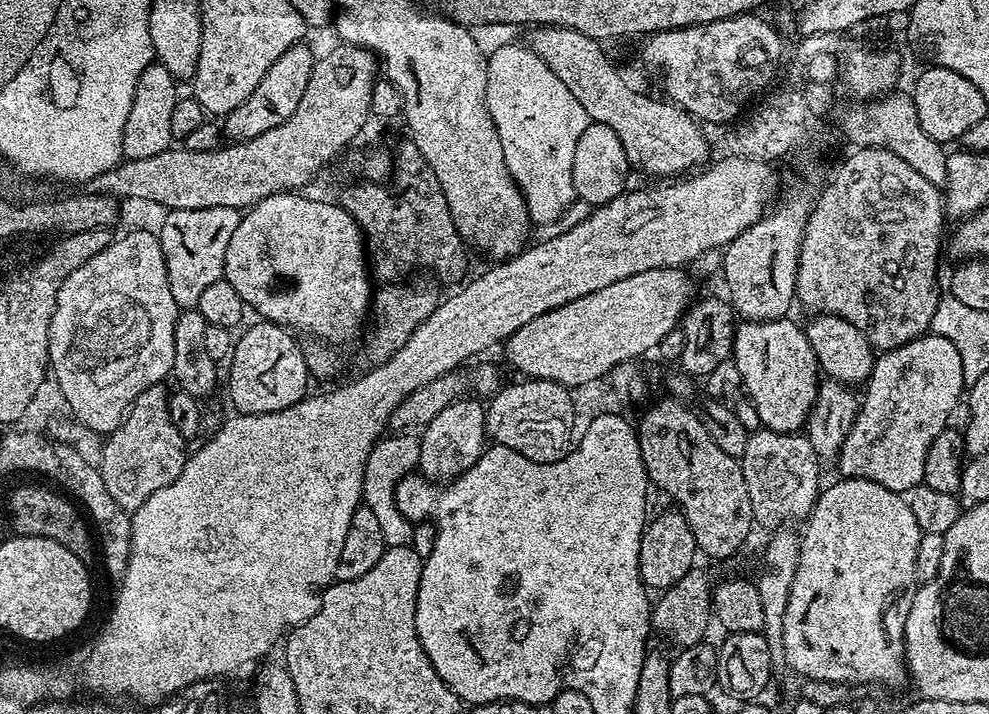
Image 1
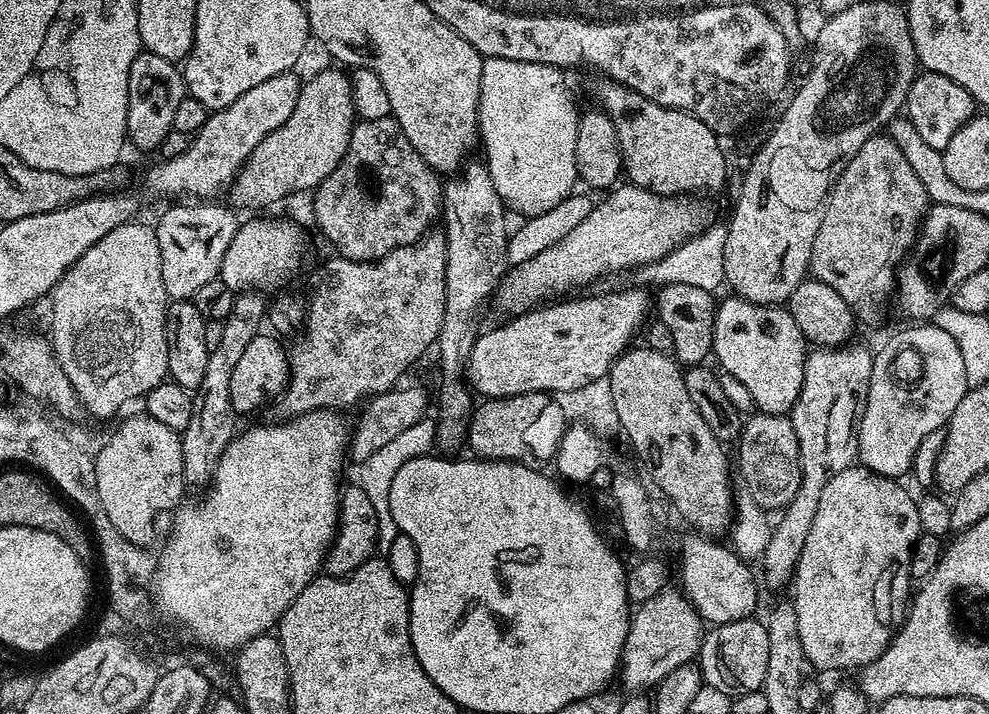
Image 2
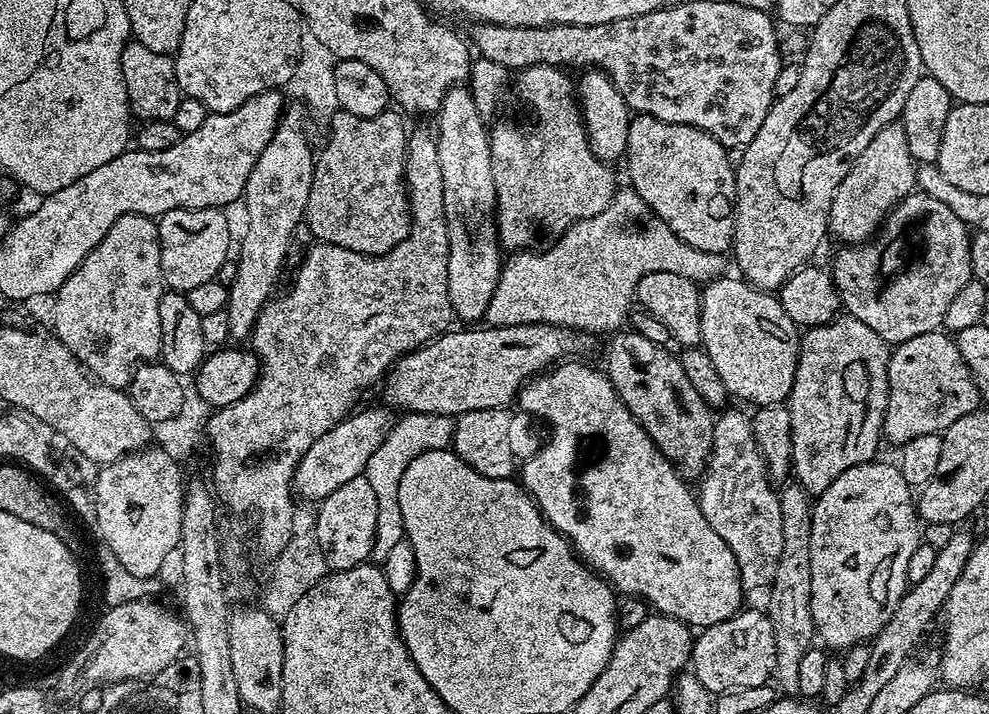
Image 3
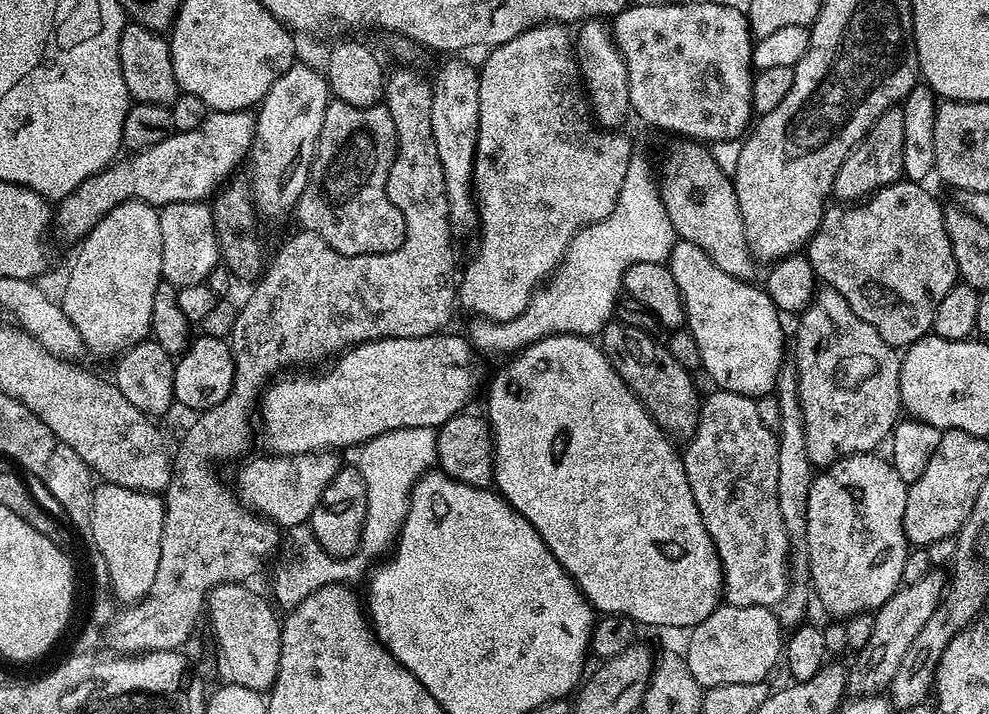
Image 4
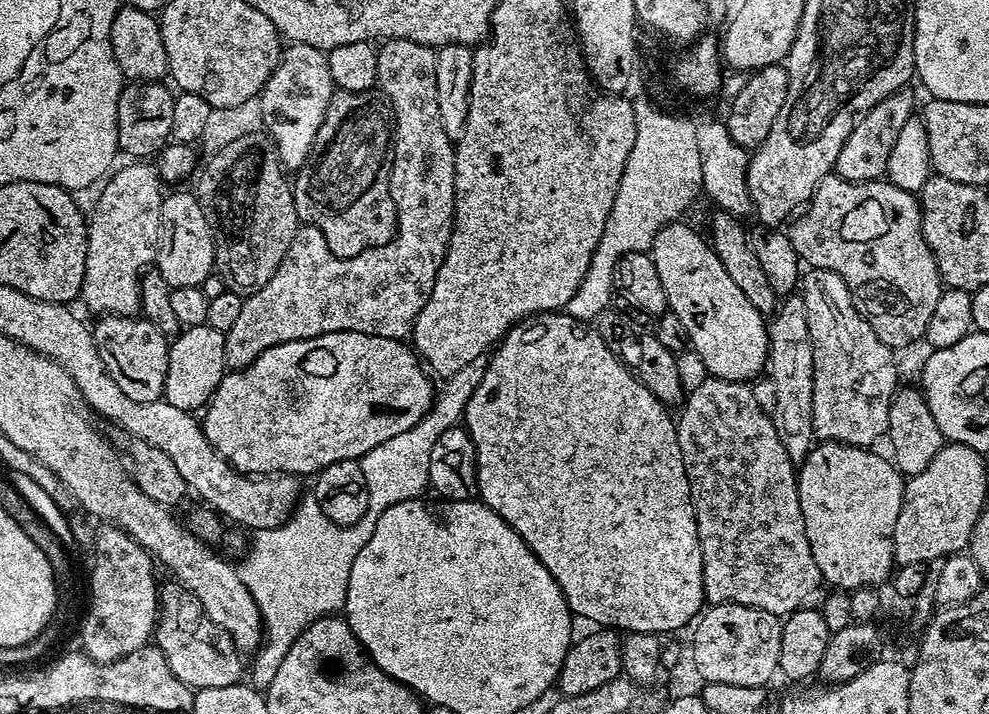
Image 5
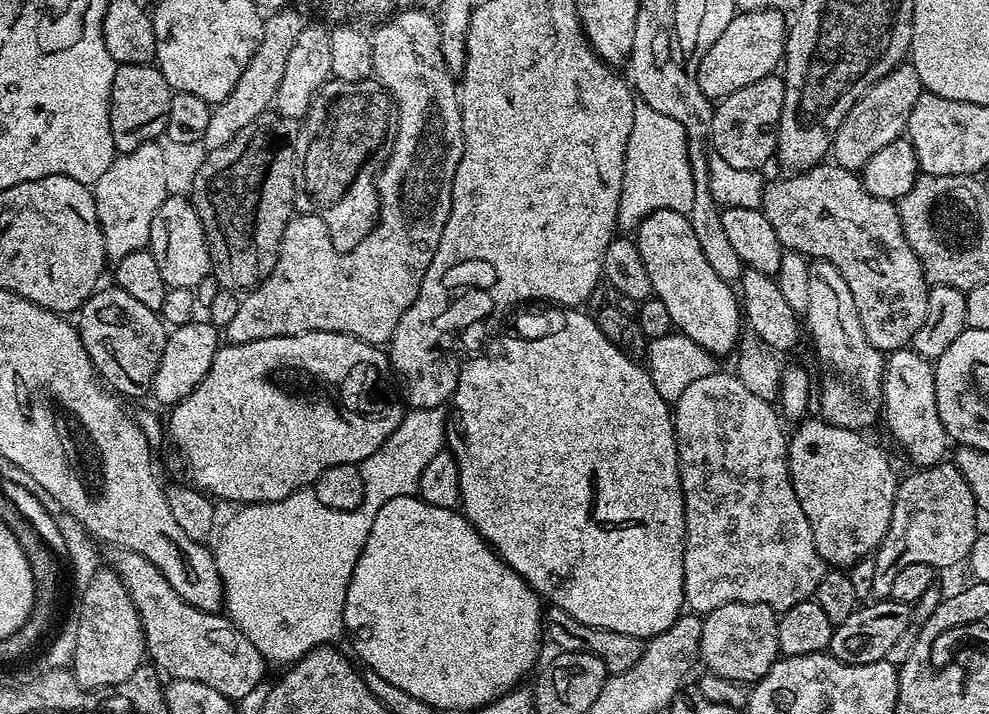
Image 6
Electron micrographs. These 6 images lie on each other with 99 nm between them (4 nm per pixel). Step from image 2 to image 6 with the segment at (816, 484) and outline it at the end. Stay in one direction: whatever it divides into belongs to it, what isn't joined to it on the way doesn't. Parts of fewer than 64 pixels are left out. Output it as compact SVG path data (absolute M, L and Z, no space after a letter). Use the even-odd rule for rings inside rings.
M812 260L810 270L810 303L803 315L806 317L806 332L812 335L812 344L816 347L816 356L824 367L824 381L818 384L819 415L828 423L846 430L868 430L882 412L884 398L884 362L885 353L877 350L866 338L866 330L862 330L862 322L858 318L858 306L854 306L854 294L850 294L850 286L846 286L846 278L838 274L838 270L829 260Z

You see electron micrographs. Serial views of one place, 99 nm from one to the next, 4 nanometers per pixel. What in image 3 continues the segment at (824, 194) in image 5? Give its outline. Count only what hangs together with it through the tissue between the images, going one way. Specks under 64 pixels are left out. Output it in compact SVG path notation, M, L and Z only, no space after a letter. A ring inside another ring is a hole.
M919 190L892 209L886 232L887 228L888 240L873 238L859 246L841 247L830 271L843 311L858 322L866 322L885 344L895 346L943 325L954 294L972 279L972 236L962 218Z

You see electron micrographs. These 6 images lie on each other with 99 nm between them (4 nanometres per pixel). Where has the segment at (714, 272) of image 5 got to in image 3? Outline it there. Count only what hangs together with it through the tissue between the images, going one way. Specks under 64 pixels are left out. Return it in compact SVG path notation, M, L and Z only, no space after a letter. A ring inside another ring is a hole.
M724 274L719 279L711 280L703 285L700 294L700 309L702 310L702 338L700 344L706 354L710 354L710 362L714 362L714 370L718 370L718 378L722 378L722 386L726 386L729 397L745 400L753 406L765 405L783 405L794 386L794 374L798 366L798 358L800 357L800 338L801 329L790 318L790 314L786 314L786 310L782 310L779 299L771 291L753 288L747 280L743 278L735 278L731 280L730 275Z

